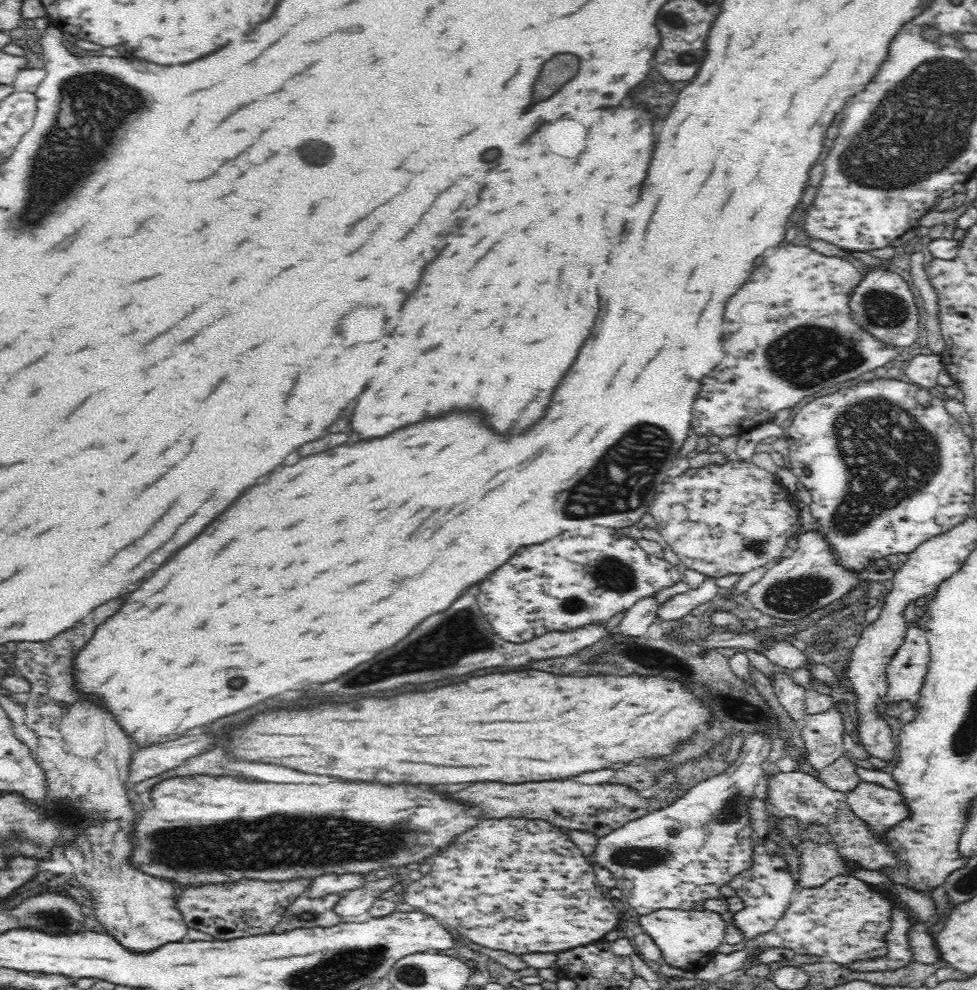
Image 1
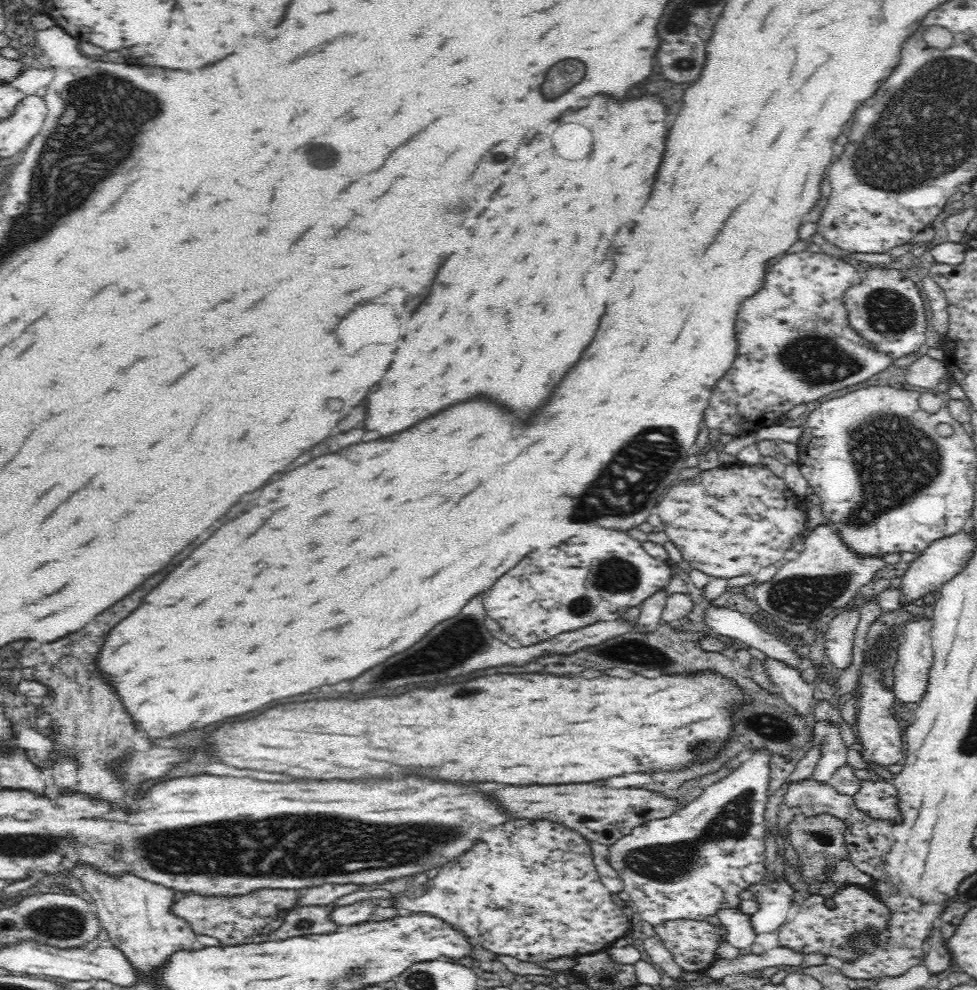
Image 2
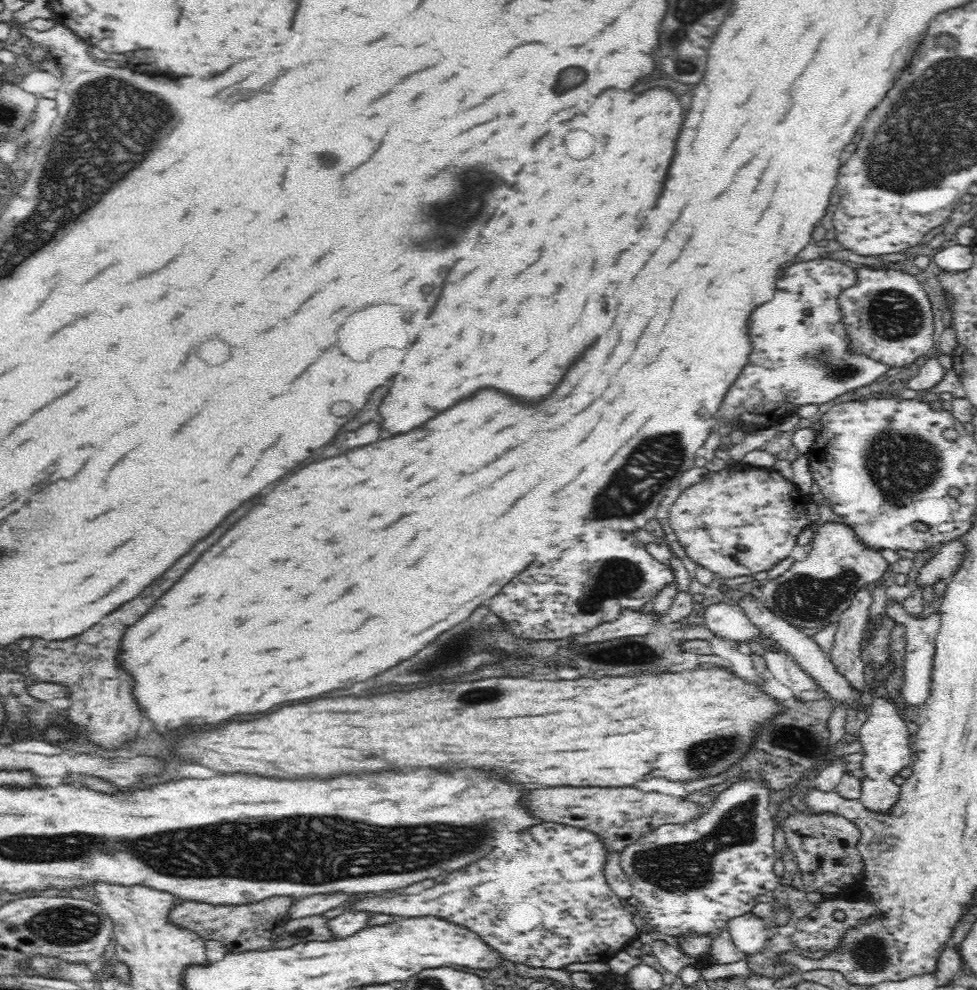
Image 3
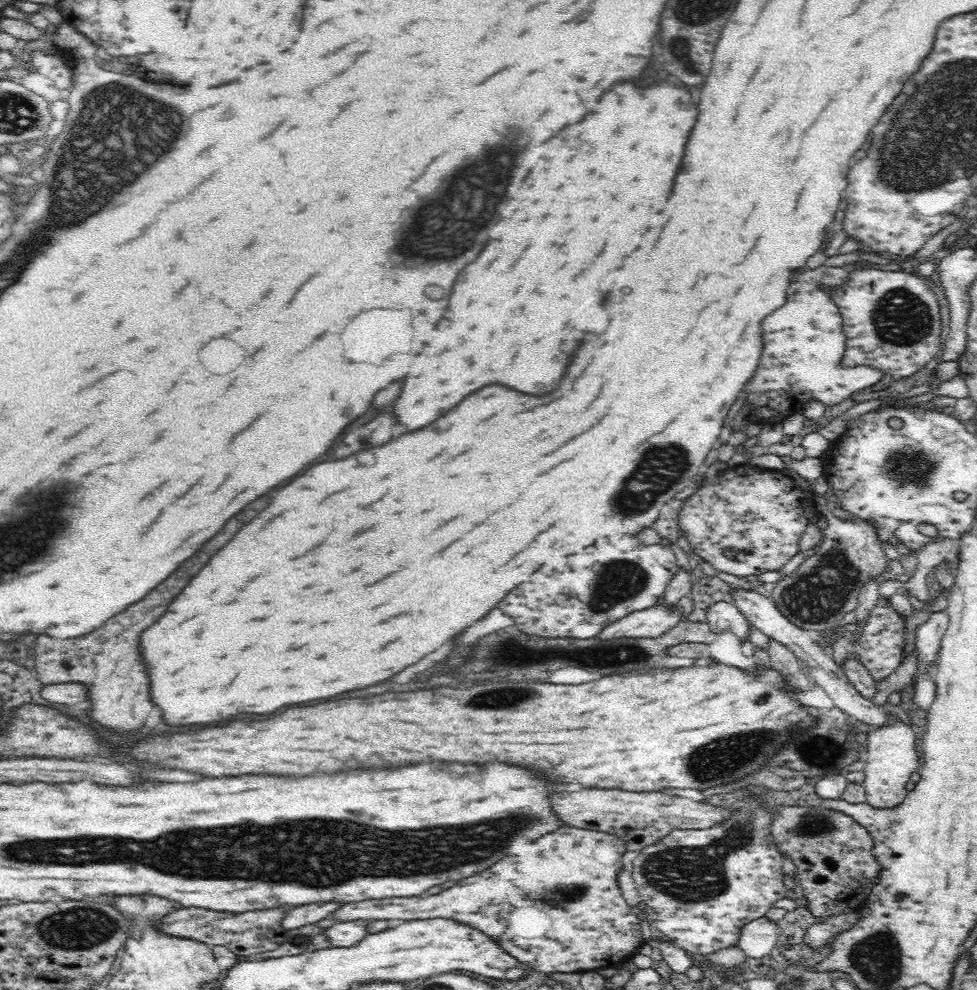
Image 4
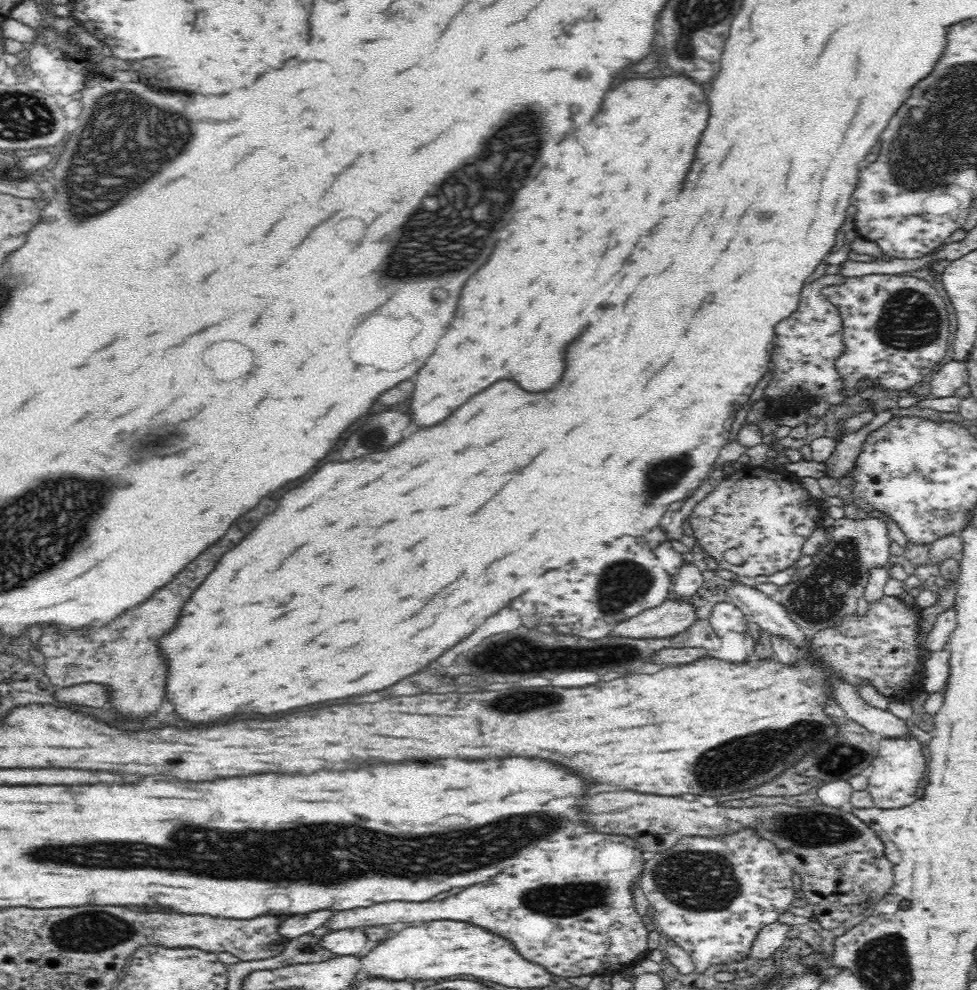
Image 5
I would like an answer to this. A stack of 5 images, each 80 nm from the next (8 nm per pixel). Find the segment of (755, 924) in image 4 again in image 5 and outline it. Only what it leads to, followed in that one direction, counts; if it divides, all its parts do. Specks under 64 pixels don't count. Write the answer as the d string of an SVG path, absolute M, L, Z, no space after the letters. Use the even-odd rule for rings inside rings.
M779 921L764 923L756 932L756 936L750 941L748 952L752 958L764 960L768 956L773 956L776 950L782 946L786 940L790 925L787 926Z

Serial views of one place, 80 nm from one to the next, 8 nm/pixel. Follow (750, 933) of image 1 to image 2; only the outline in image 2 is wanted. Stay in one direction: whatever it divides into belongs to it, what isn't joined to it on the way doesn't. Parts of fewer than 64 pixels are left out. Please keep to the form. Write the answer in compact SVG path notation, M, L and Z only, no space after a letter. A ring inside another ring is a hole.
M768 876L759 883L747 884L745 890L752 892L750 900L757 904L757 909L747 914L747 921L756 936L778 930L791 911L792 884L788 880Z

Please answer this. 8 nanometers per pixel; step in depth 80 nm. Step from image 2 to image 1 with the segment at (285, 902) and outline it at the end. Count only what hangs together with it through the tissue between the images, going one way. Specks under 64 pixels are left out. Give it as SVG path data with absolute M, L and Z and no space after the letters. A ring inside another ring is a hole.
M299 876L292 879L256 879L256 877L240 877L231 881L217 883L186 884L186 889L179 891L176 907L180 909L182 918L188 927L208 933L208 926L216 926L216 920L236 916L238 912L250 908L274 910L288 905L311 883L310 877Z

